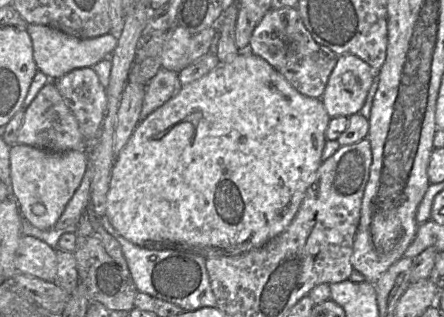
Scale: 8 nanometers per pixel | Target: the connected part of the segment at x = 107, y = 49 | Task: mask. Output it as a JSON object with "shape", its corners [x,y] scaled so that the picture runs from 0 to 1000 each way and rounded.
{"shape":[[[61,76],[59,95],[72,126],[74,180],[83,221],[113,249],[131,249],[173,215],[207,211],[227,189],[250,180],[264,145],[266,114],[250,104],[252,98],[221,117],[180,123],[95,76]]]}

